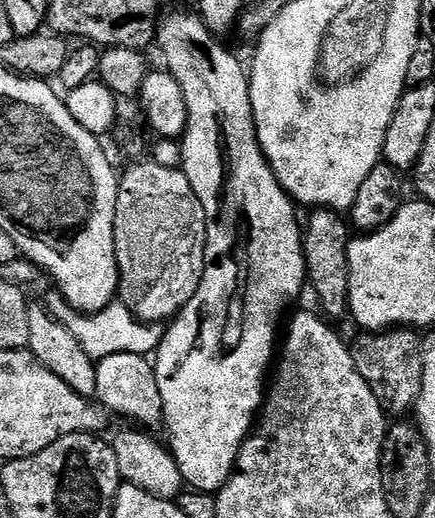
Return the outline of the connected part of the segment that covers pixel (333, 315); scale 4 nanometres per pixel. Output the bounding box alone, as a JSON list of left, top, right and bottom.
[303,209,351,322]

